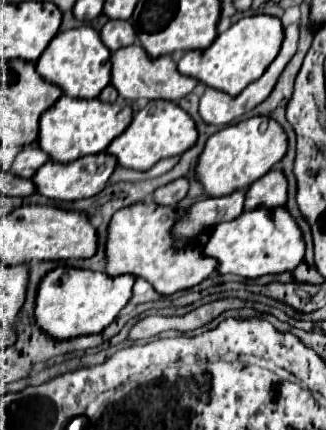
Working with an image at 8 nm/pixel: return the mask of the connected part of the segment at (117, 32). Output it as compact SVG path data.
M109 20L101 28L101 36L103 36L105 46L111 52L115 52L119 48L125 48L125 46L131 46L137 40L137 32L135 32L133 24L125 22L125 20Z

